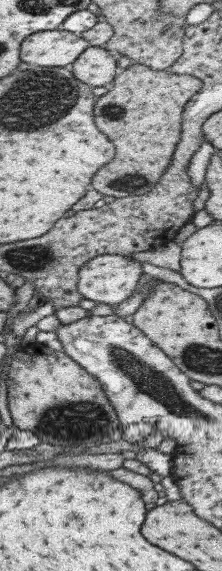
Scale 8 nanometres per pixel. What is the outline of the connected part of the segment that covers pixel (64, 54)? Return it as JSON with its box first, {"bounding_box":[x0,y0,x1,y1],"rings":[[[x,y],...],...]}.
{"bounding_box":[21,30,90,67],"rings":[[[63,30],[39,31],[21,42],[21,62],[38,67],[69,67],[90,44]]]}

